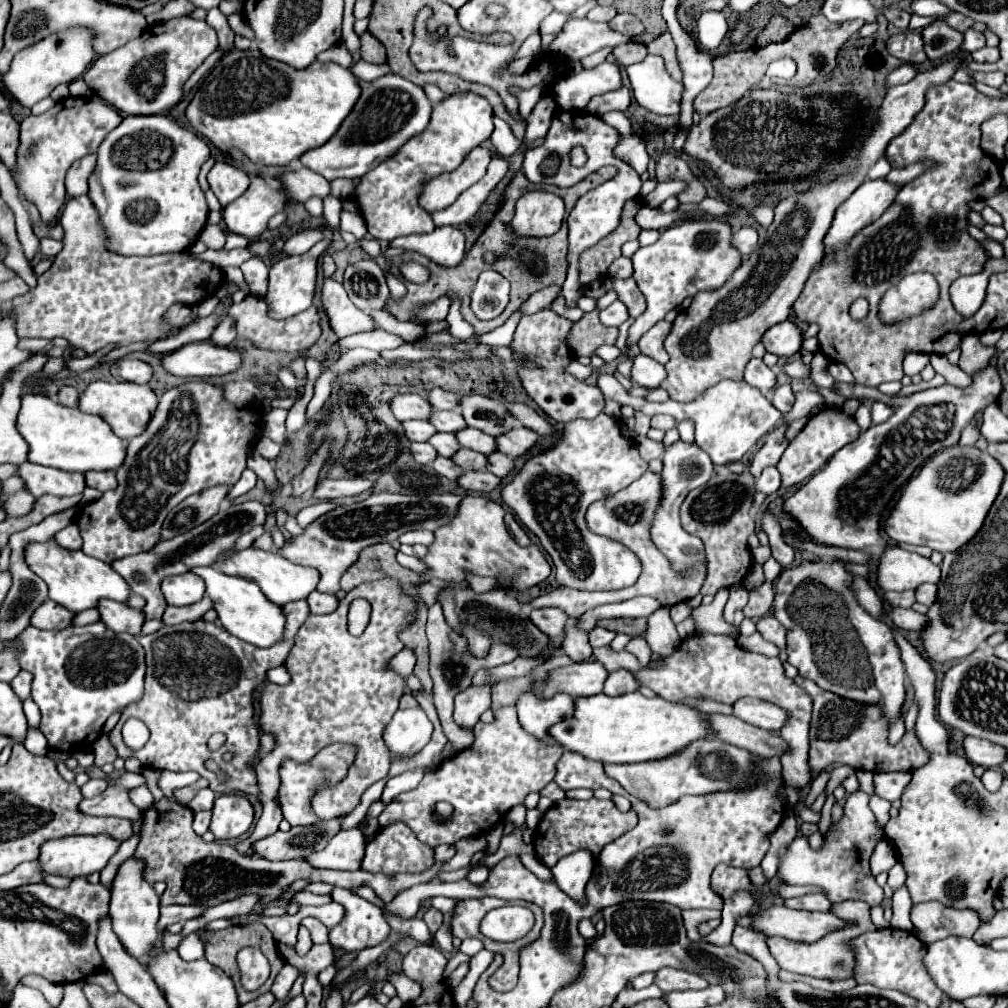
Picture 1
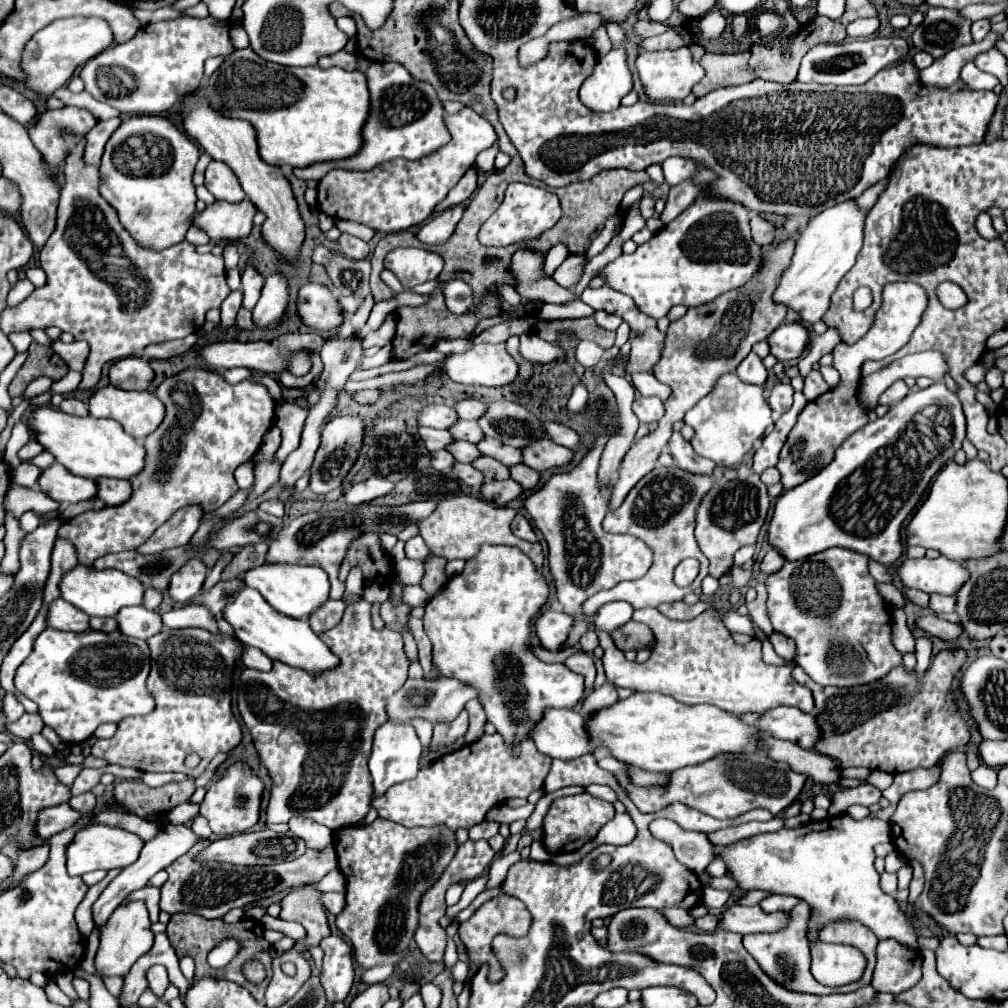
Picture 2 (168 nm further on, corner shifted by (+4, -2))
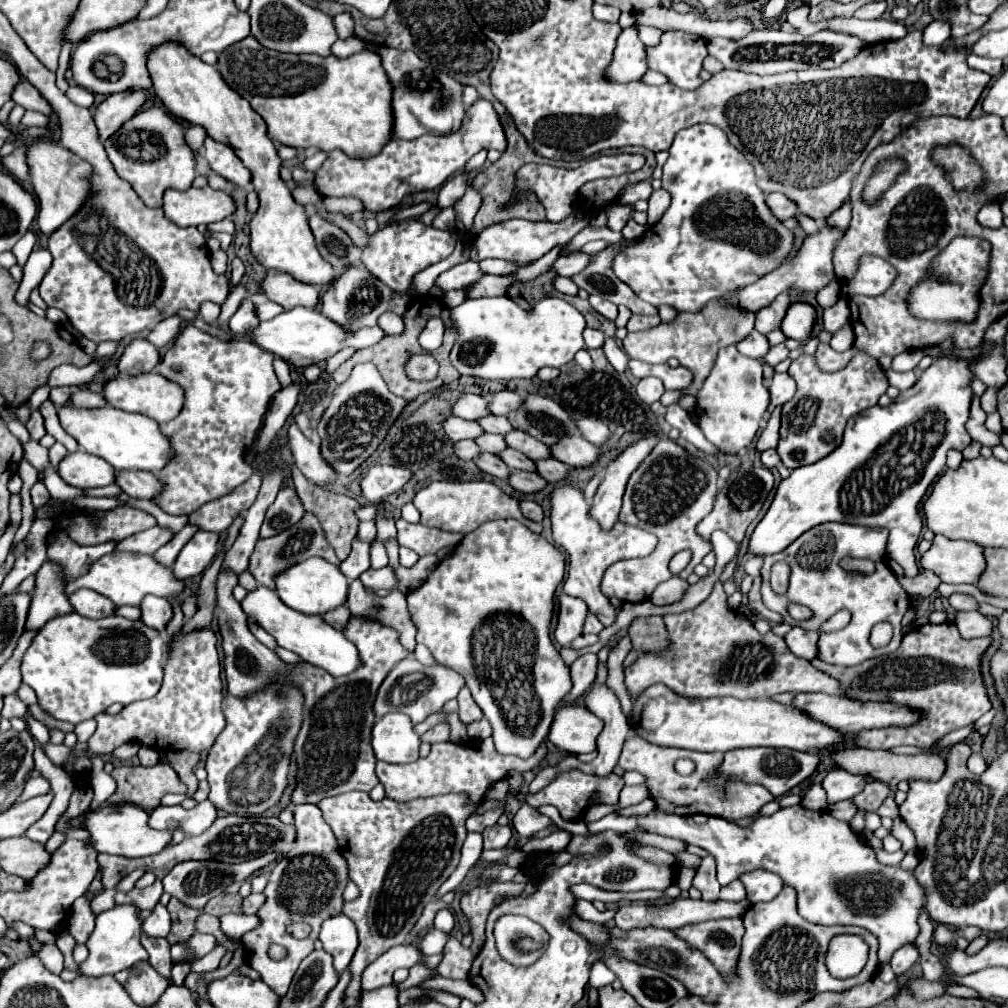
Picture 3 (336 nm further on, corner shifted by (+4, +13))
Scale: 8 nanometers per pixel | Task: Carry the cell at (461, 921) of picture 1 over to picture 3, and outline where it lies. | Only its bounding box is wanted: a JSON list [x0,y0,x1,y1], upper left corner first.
[461,882,525,954]

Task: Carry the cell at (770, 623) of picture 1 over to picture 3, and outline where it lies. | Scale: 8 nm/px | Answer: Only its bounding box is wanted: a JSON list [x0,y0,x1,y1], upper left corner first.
[785,628,819,660]

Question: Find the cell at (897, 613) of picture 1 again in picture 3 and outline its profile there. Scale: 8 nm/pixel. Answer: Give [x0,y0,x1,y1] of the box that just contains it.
[955,612,991,638]

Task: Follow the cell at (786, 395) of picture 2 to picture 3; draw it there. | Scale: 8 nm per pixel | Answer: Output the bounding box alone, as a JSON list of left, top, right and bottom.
[769,372,795,406]

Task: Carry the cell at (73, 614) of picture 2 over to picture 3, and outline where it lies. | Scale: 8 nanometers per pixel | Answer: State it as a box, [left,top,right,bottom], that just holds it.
[67,588,115,618]

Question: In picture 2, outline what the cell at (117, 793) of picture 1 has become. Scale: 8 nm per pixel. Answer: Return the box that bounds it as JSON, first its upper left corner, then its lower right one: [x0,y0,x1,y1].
[35,803,79,839]

